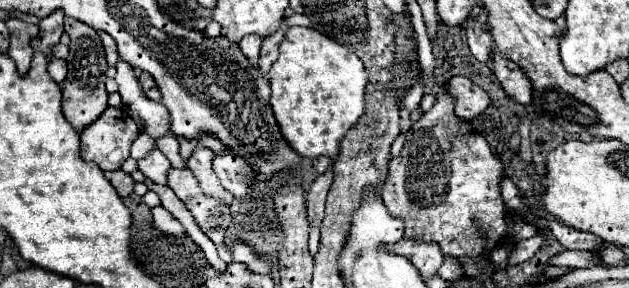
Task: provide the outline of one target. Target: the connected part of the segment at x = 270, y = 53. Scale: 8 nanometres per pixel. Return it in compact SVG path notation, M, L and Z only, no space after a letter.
M287 18L281 20L281 26L277 32L269 34L267 38L263 38L263 44L261 44L261 58L259 58L259 68L263 74L269 72L271 64L277 60L277 52L279 52L279 44L285 36L285 30L287 30Z

